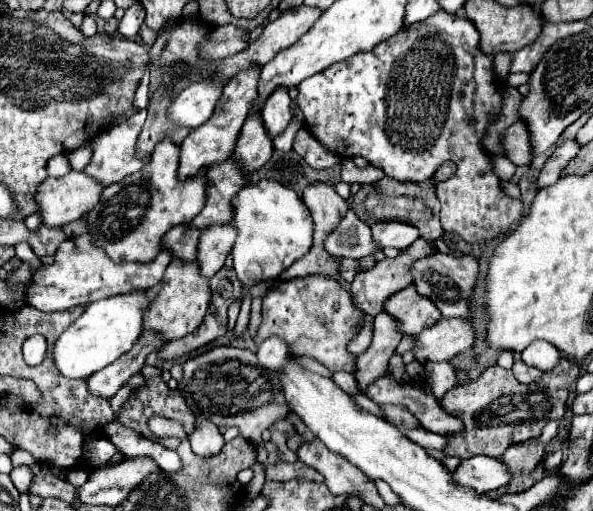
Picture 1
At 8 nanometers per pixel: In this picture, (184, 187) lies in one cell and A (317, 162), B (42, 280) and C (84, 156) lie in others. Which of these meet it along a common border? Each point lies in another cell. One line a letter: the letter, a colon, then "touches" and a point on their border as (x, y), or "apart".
A: apart
B: touches (113, 257)
C: apart

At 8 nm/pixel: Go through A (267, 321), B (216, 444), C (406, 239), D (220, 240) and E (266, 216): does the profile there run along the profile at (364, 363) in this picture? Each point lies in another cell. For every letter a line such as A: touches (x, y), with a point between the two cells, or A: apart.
A: touches (355, 364)
B: apart
C: apart
D: apart
E: apart

